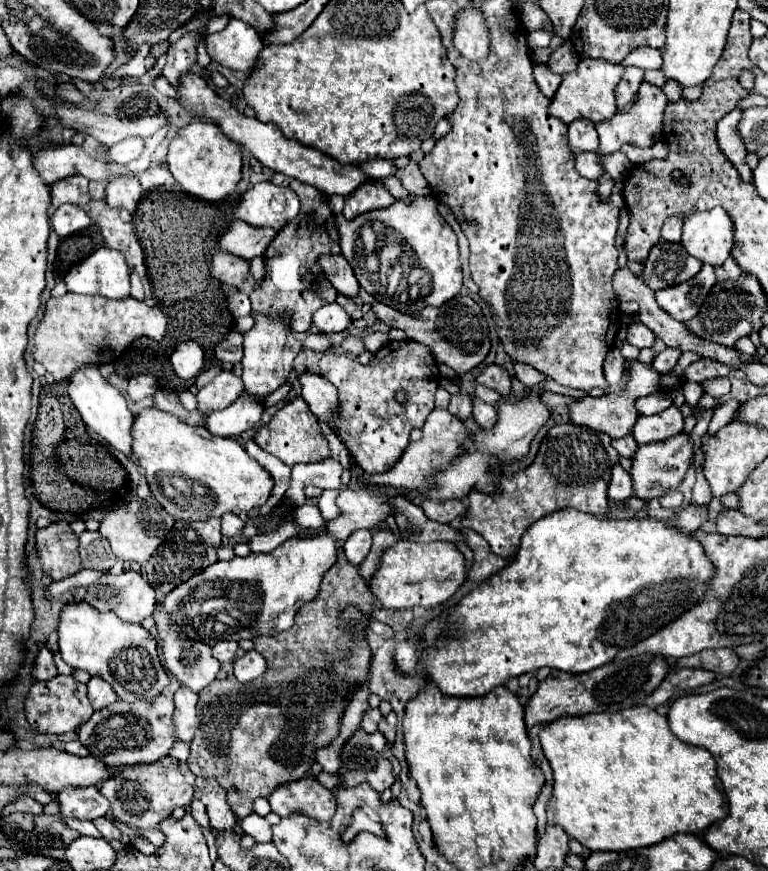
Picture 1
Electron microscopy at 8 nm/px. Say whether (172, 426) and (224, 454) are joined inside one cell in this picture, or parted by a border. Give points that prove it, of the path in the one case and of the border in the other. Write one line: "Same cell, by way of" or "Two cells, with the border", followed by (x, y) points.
Same cell, by way of (220, 459)

